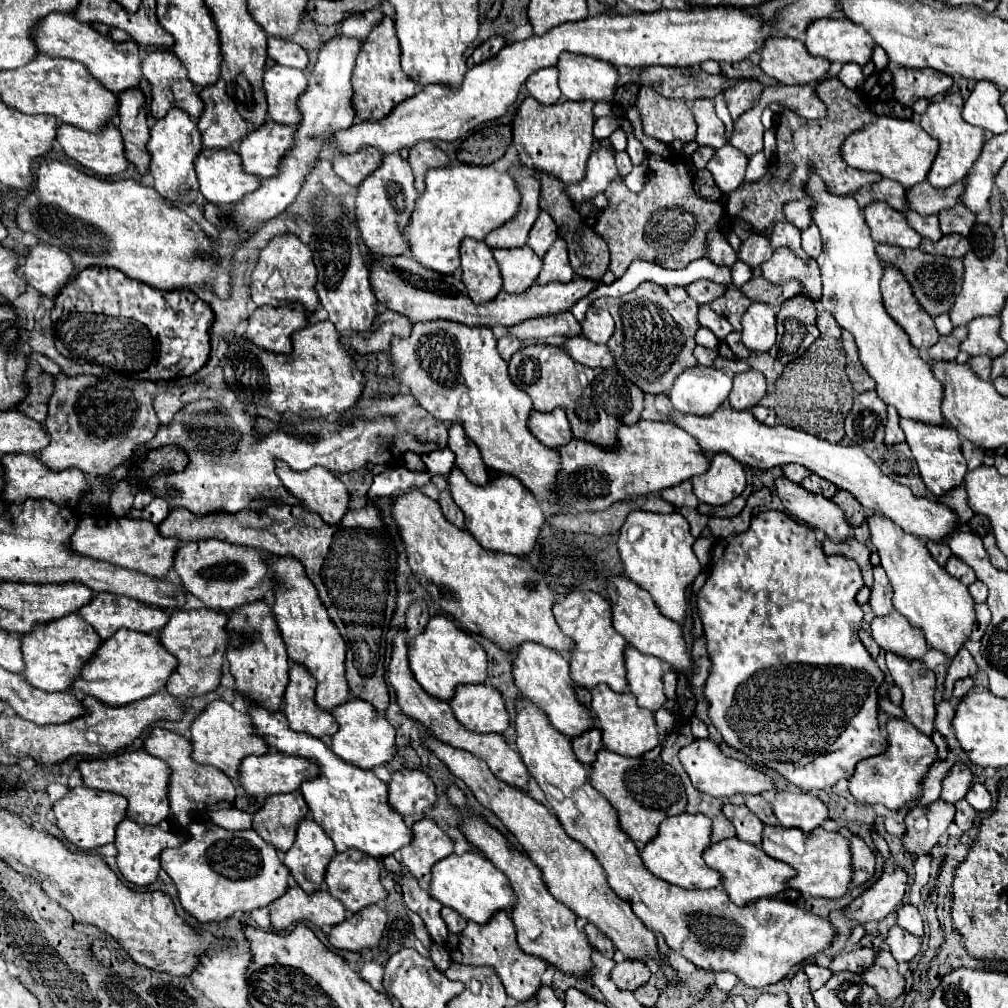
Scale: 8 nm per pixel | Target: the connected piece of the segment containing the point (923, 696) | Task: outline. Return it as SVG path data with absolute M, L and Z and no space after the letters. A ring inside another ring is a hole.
M890 652L886 654L886 666L904 694L902 710L906 714L906 720L912 722L926 736L932 736L936 718L934 672L928 670L922 662L908 662Z

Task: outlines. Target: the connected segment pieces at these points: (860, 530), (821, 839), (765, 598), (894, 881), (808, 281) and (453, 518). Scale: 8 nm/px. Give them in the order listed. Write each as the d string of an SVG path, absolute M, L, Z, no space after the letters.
M864 522L864 526L854 528L854 536L856 536L856 540L858 540L860 544L868 546L868 548L874 552L874 544L870 542L870 532L868 532L868 524L866 524L866 522Z
M764 826L762 850L772 858L790 864L796 870L796 876L792 876L788 880L788 886L802 894L808 894L814 898L840 898L848 890L850 876L852 876L850 850L848 850L848 840L842 838L838 832L828 832L824 828L816 828L814 832L810 832L806 836L804 852L796 854L794 850L790 850L788 846L778 842L778 832L774 826Z
M766 510L766 512L758 512L752 518L752 524L746 530L746 534L728 536L714 544L714 548L710 552L708 578L696 594L698 596L698 616L704 624L706 648L708 648L708 656L712 662L710 676L708 676L706 688L704 688L704 696L710 704L708 716L710 716L714 728L722 734L724 742L730 748L746 754L752 762L778 772L782 778L786 778L794 786L800 786L804 792L808 792L812 788L830 788L840 778L850 778L860 760L876 756L886 748L886 738L880 736L878 720L876 720L878 686L882 684L884 676L858 638L862 610L856 602L856 594L862 590L862 586L864 586L864 582L862 582L860 566L856 566L856 562L852 558L842 556L842 554L826 556L822 550L822 544L814 538L812 528L804 526L798 520L792 520L784 512Z
M886 864L880 878L858 898L854 898L846 906L844 914L858 924L868 924L886 918L900 904L906 892L906 882L908 878L902 868Z
M788 248L774 250L772 258L768 262L760 264L762 276L770 280L772 284L782 284L790 278L804 284L804 294L812 300L818 300L822 296L822 284L820 284L820 270L816 260L812 258L798 258Z
M448 490L440 492L440 506L442 506L442 512L444 512L444 516L446 516L448 522L452 522L452 524L458 526L458 528L464 528L464 514L462 514L462 510L454 504L454 500L452 500L452 496L450 496Z

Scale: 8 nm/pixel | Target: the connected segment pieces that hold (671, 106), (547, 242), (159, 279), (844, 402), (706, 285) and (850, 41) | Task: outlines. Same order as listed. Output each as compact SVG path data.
M644 86L638 92L636 108L642 118L642 130L648 136L666 144L674 138L684 142L694 140L696 122L690 106L684 100L666 100L652 88Z
M540 212L538 220L534 222L530 236L528 236L528 246L542 258L548 248L554 244L554 240L558 238L558 224L552 222L552 218L548 216L548 212Z
M44 160L36 172L34 190L16 206L16 224L40 242L64 250L76 270L106 266L124 272L160 290L196 288L208 282L220 298L228 298L230 276L220 266L220 256L200 258L198 248L212 250L204 230L180 208L168 204L160 194L136 180L104 180L82 172L60 160Z
M818 310L816 326L822 332L820 338L798 360L786 364L784 372L776 380L774 410L778 414L778 420L786 426L806 430L808 434L820 436L822 440L842 442L844 418L852 408L854 392L844 372L846 358L844 358L844 348L840 344L840 326L824 310Z
M696 280L696 282L686 286L686 292L692 300L696 300L702 306L702 304L710 304L716 298L724 296L726 286L724 284L714 284L712 280Z
M828 16L808 24L804 46L818 58L864 66L870 60L874 42L864 26L856 26L844 16Z

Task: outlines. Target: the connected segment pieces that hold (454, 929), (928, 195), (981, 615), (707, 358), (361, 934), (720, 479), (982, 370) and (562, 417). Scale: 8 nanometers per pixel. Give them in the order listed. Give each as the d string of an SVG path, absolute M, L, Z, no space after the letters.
M442 908L442 918L452 934L460 934L460 930L466 926L466 920L460 914L456 914L452 908Z
M920 182L908 190L908 208L918 214L938 214L944 208L952 208L960 202L960 194L964 192L964 182L956 186L948 186L944 190L936 190L928 182Z
M976 604L974 610L976 610L976 628L970 634L970 640L980 640L986 626L990 624L990 610L986 604Z
M696 346L696 348L694 348L694 356L696 356L696 360L698 360L702 366L712 366L714 358L718 356L718 352L716 352L716 350L712 350L712 348Z
M376 904L360 914L350 914L344 922L332 926L328 936L330 944L340 950L360 952L362 948L374 948L380 944L386 926L386 912Z
M716 454L710 460L710 468L702 476L694 476L692 484L700 502L724 506L746 488L744 466L728 454Z
M990 356L970 358L968 364L972 366L974 374L978 374L982 380L990 380L990 370L992 370L992 358L990 358Z
M560 408L552 410L552 412L532 410L532 414L528 418L528 428L548 448L564 446L572 440L566 412Z

